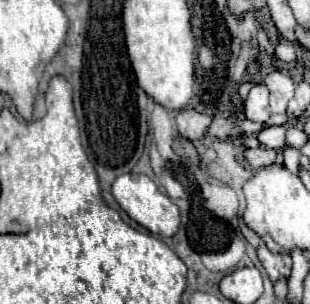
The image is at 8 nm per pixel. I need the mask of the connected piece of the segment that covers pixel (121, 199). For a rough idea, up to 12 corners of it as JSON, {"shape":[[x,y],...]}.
{"shape":[[147,175],[115,179],[121,209],[157,237],[179,231],[179,207]]}

